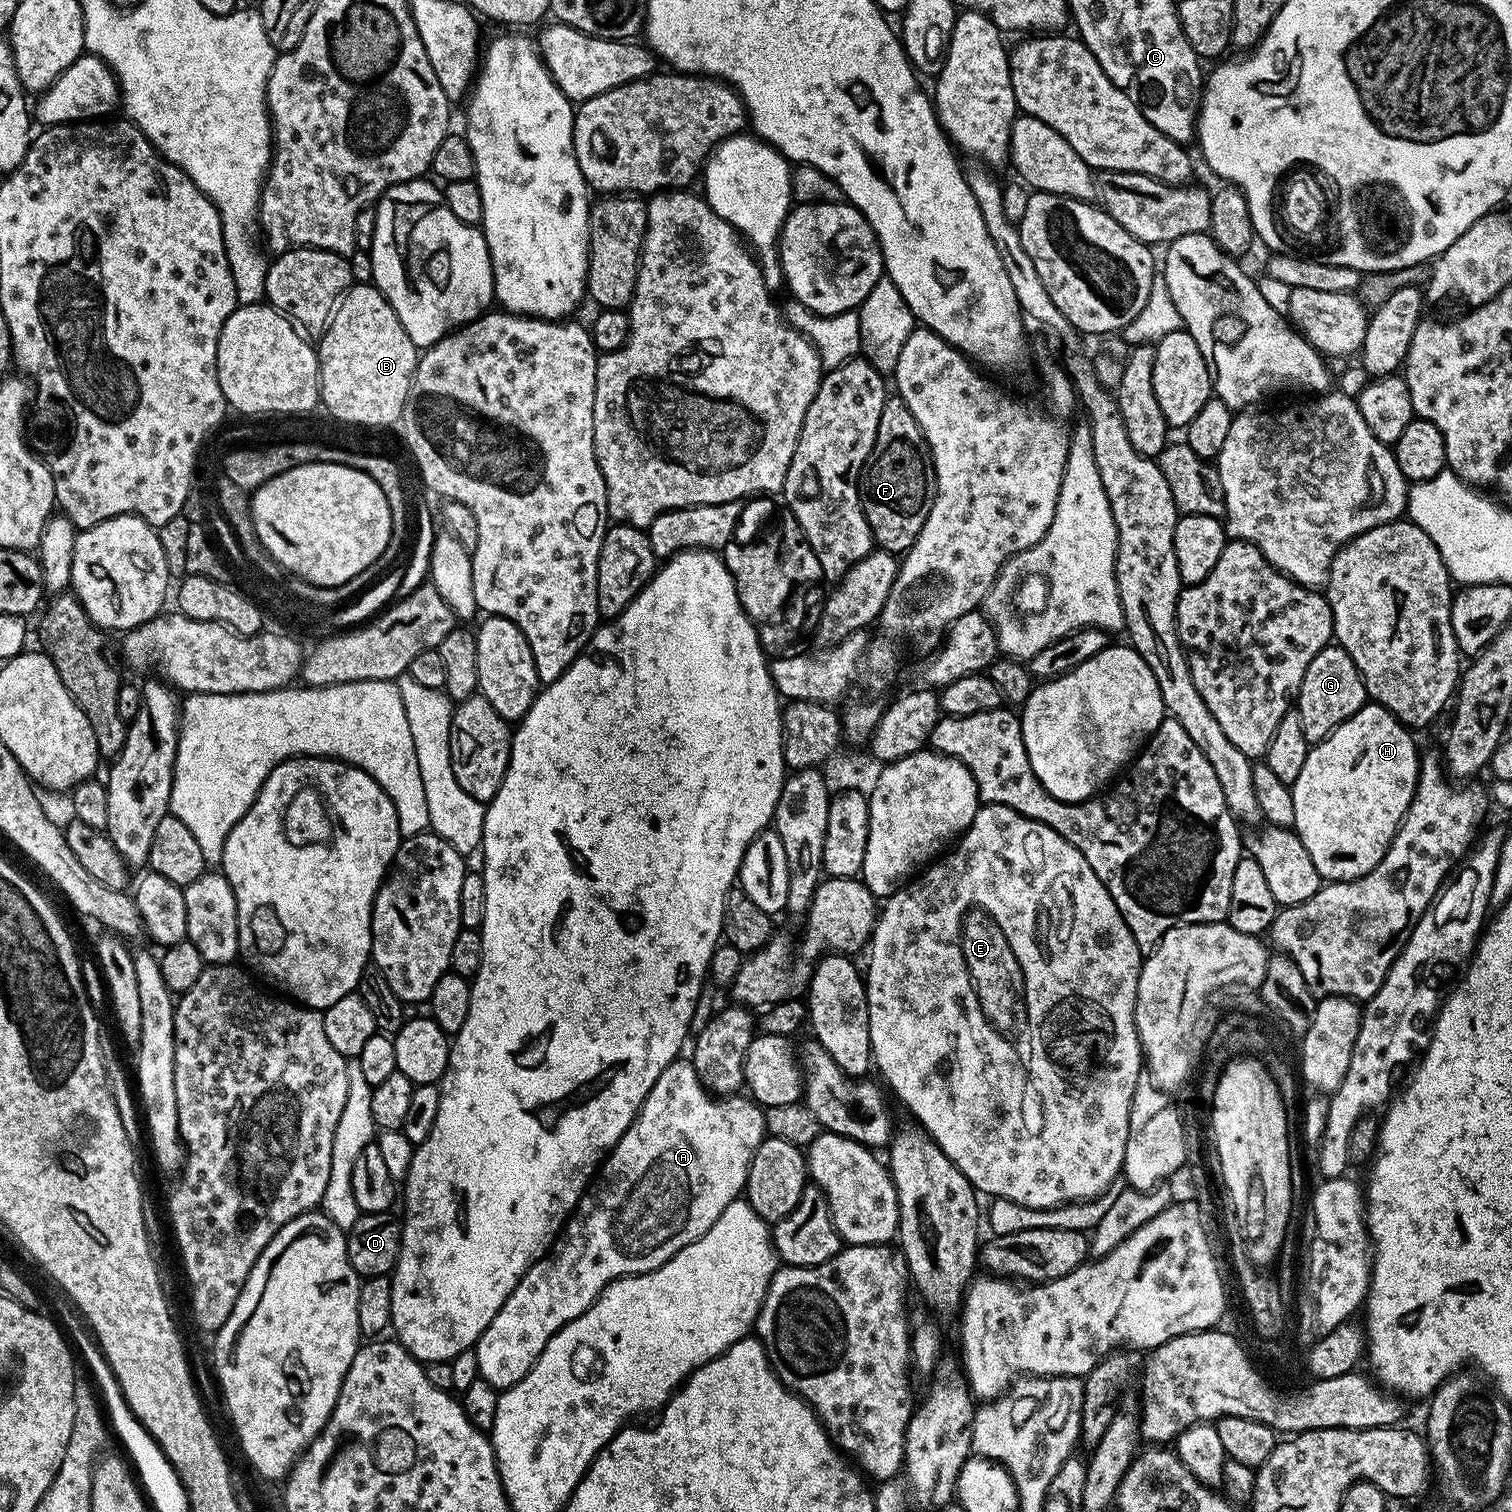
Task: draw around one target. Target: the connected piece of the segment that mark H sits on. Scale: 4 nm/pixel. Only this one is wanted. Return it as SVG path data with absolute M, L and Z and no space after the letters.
M1369 702L1358 714L1346 718L1322 743L1309 747L1302 771L1290 786L1294 798L1294 831L1325 881L1357 880L1382 862L1394 834L1400 829L1418 782L1421 753L1416 752L1411 735L1393 712Z

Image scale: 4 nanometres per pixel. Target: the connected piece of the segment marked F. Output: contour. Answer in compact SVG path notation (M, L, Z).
M889 396L882 406L882 418L878 418L878 434L874 446L864 463L864 470L858 481L860 486L860 504L866 514L866 522L872 528L917 528L922 530L926 518L936 501L936 467L928 449L926 438L910 414L910 406L900 396Z

